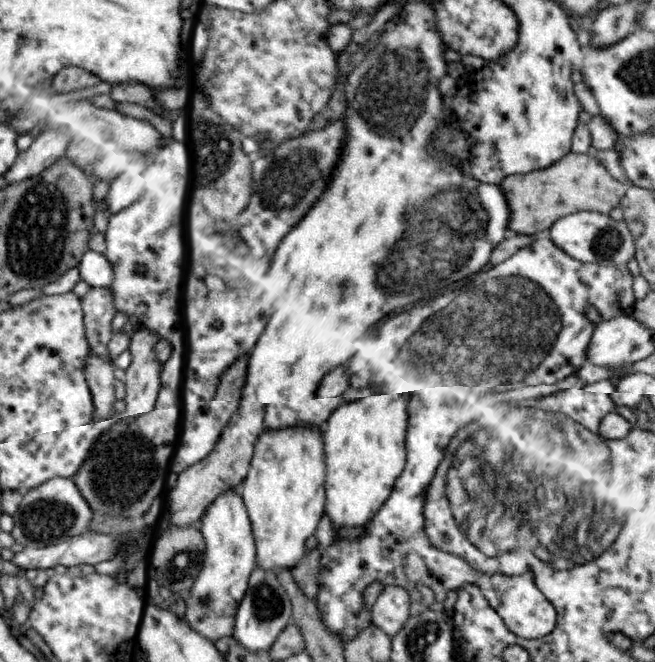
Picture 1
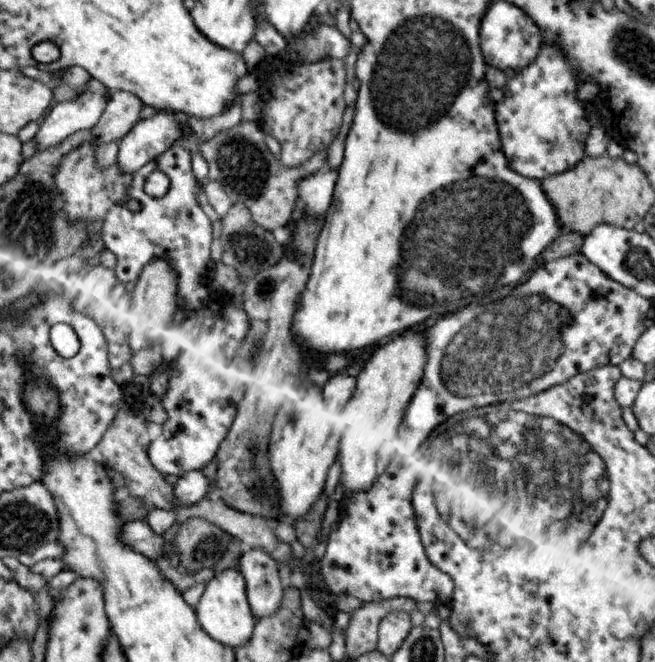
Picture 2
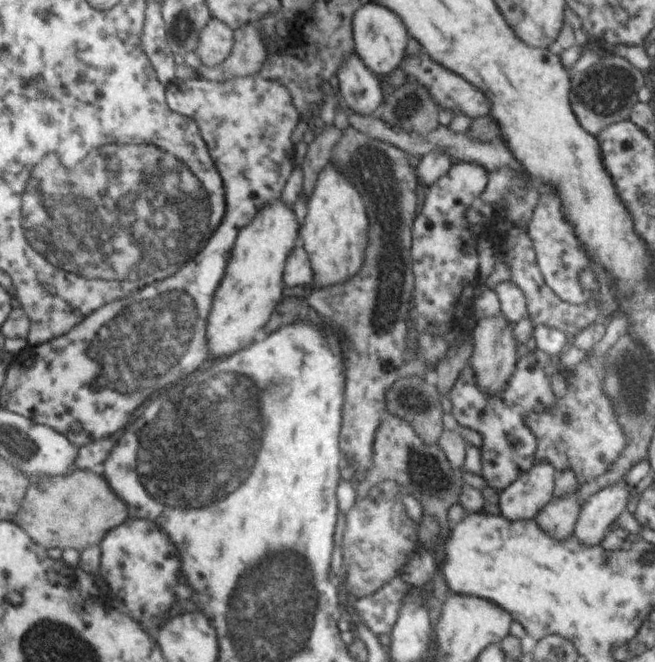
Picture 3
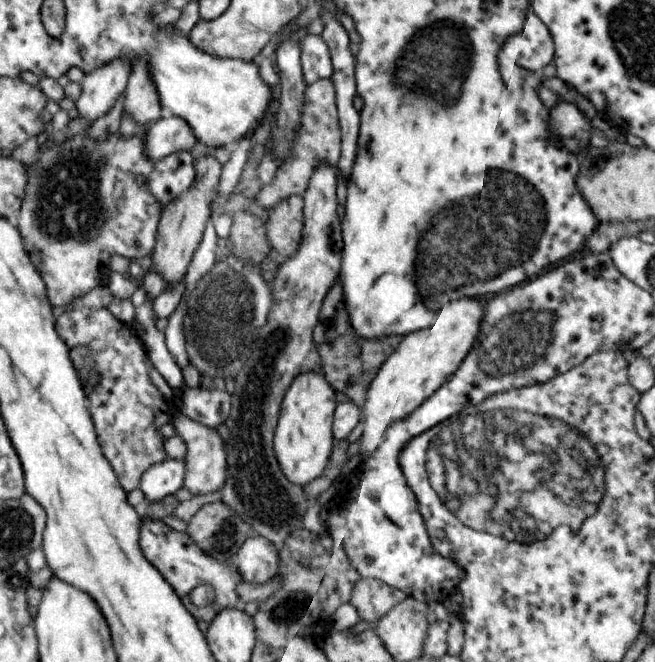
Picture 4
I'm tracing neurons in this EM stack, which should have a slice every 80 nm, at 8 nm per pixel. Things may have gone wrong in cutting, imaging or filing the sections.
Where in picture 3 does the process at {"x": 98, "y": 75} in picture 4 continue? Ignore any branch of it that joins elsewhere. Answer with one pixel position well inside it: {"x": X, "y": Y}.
{"x": 598, "y": 514}

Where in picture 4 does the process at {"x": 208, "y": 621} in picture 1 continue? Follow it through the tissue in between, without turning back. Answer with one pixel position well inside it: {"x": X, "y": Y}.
{"x": 231, "y": 636}

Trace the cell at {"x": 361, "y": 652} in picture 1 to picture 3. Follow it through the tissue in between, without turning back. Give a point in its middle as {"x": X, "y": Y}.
{"x": 249, "y": 49}

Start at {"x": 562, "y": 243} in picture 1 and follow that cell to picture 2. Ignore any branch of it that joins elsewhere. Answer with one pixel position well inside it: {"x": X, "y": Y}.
{"x": 634, "y": 260}

